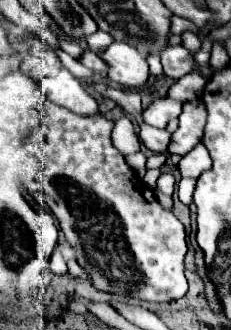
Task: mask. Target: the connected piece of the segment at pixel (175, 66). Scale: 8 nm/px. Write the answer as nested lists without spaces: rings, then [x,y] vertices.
[[[170,45],[168,49],[164,49],[162,57],[162,65],[164,65],[164,73],[170,79],[180,79],[188,73],[198,71],[206,81],[212,77],[212,69],[210,65],[198,65],[196,57],[182,45]]]

